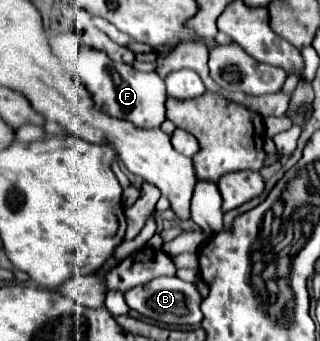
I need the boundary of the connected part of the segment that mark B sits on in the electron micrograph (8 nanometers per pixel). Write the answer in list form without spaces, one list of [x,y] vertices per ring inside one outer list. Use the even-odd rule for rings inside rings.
[[[159,277],[143,287],[133,287],[125,293],[125,303],[139,315],[165,325],[199,325],[203,313],[199,309],[201,297],[193,283],[183,283],[179,277]]]

